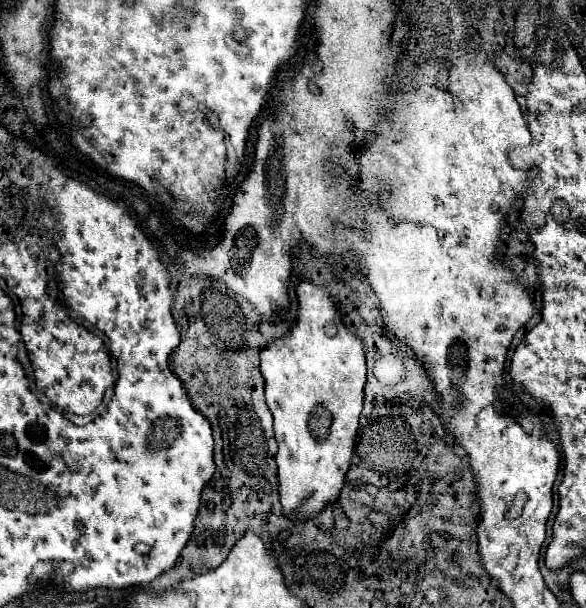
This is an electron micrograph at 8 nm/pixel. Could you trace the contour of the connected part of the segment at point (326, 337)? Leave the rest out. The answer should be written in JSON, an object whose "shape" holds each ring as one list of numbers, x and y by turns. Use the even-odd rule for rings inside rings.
{"shape":[[300,281,296,285,296,299,298,319,290,333,280,339,272,339,260,349,260,371,266,379,266,405,274,415,282,509,284,515,296,513,300,519,308,519,310,515,316,515,316,511,320,511,324,503,336,499,336,495,340,495,340,487,344,485,344,475,354,451,358,417,364,403,366,357,364,343,342,323,336,301,328,295,324,287,310,281]]}

